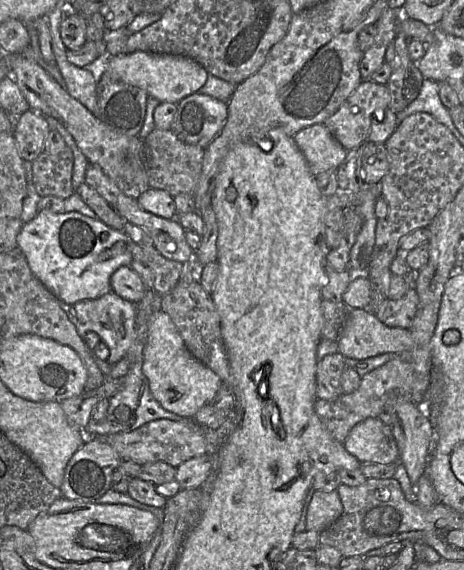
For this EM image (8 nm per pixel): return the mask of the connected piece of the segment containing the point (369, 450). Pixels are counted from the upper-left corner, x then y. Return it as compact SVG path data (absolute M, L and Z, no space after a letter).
M369 417L349 432L344 447L362 464L397 464L399 448L392 429L379 417Z

